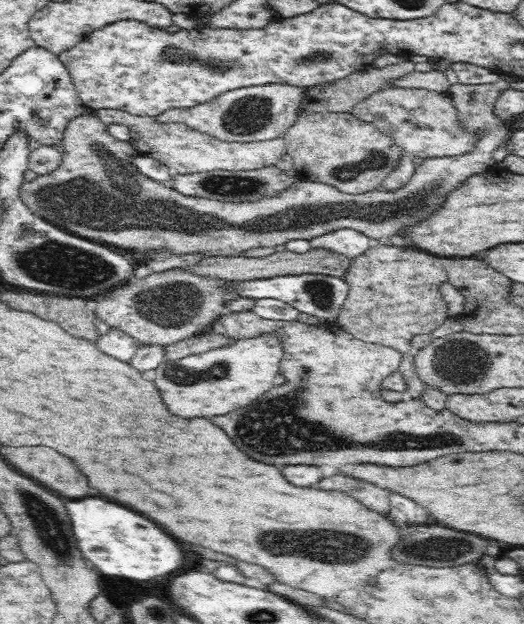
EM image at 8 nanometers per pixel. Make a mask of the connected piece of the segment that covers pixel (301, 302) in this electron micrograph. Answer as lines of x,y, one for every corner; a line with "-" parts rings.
286,274
269,279
242,281
241,297
251,299
273,298
293,306
300,313
315,315
323,323
335,322
349,293
349,284
343,277
333,277
321,274

